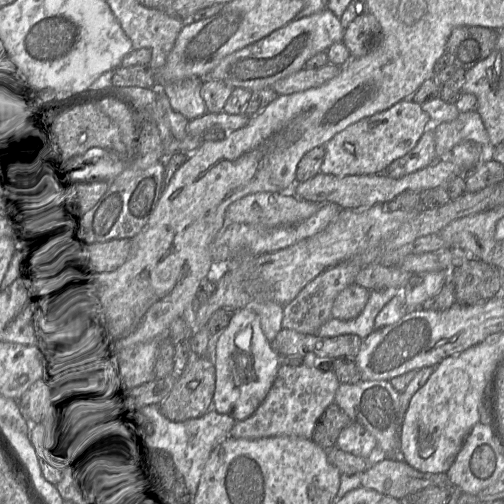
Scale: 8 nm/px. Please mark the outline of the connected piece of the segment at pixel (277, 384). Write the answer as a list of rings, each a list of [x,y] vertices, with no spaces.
[[[311,360],[297,367],[281,364],[273,385],[263,402],[250,417],[236,421],[230,436],[243,439],[261,439],[275,436],[297,436],[311,439],[317,420],[325,409],[334,403],[335,393],[339,385],[340,381],[332,370],[321,371],[311,364]]]

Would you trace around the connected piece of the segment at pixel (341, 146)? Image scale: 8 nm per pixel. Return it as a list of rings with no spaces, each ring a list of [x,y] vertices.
[[[411,99],[363,118],[332,137],[324,147],[319,173],[338,177],[381,174],[396,159],[412,150],[423,133],[431,128],[430,116]]]

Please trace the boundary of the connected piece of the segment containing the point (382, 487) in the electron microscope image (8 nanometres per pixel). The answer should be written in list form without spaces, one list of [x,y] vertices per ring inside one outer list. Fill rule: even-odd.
[[[384,459],[368,467],[361,475],[361,487],[398,500],[427,487],[455,490],[446,473],[420,472],[403,460]]]

